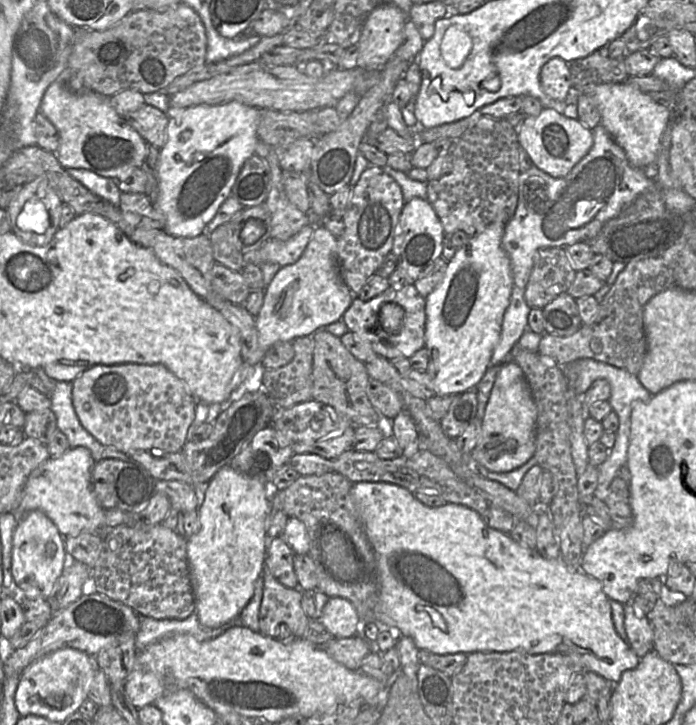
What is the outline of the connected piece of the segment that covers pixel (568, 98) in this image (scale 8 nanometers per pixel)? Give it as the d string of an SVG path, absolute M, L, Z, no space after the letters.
M552 58L542 67L540 82L544 93L555 101L568 104L577 104L581 95L574 88L569 69L569 63Z

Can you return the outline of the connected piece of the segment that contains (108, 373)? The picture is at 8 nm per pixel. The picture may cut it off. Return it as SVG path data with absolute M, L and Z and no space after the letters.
M98 364L72 382L72 402L83 427L103 445L114 447L123 453L136 450L167 453L182 451L195 418L197 401L186 384L161 364Z

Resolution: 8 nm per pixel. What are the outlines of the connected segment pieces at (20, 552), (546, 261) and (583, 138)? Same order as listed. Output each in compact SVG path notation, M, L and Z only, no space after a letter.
M41 510L22 516L13 534L11 573L27 596L48 598L64 570L66 555L64 536Z
M546 247L534 256L525 300L531 308L543 308L563 293L567 293L576 271L572 268L565 247Z
M543 108L538 116L526 116L517 126L518 141L532 163L553 177L565 176L591 149L594 134L578 119L564 116L552 108Z

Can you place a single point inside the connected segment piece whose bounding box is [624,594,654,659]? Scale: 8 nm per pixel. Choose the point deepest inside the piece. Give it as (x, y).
(639, 632)

